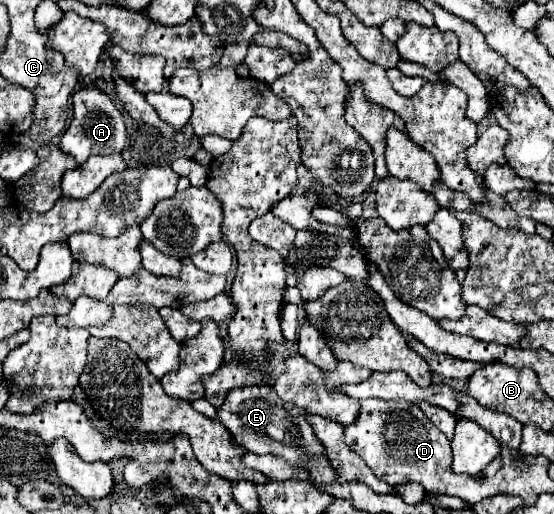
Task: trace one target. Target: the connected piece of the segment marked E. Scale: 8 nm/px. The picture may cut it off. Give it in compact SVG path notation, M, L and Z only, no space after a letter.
M268 384L262 386L250 386L250 388L234 388L230 390L226 402L218 410L220 422L232 432L234 440L244 448L244 452L252 454L274 454L288 464L296 464L298 468L308 468L310 482L316 486L328 486L336 484L338 476L332 472L332 466L320 452L326 452L320 440L314 434L312 424L306 420L308 412L304 408L296 408L296 404L288 404L276 396L274 388Z

